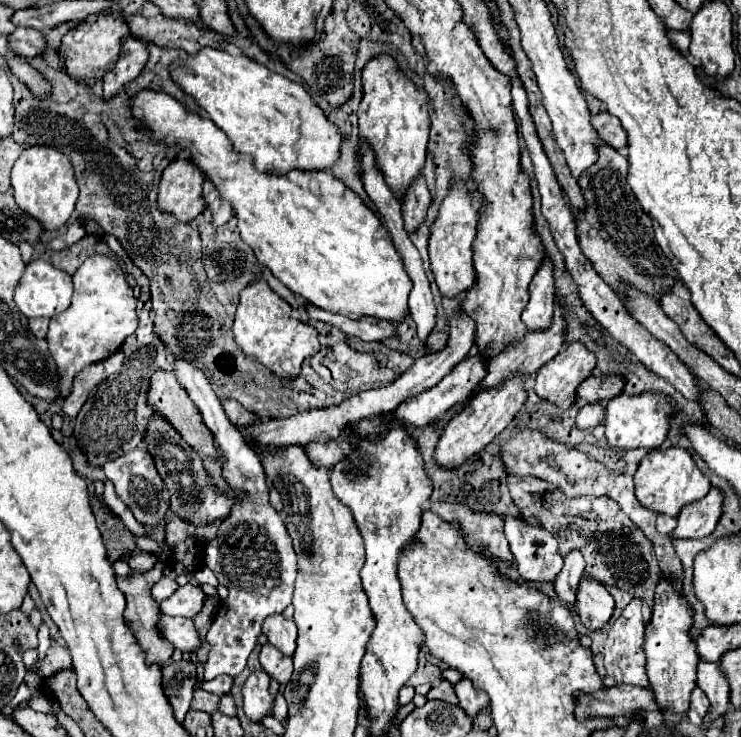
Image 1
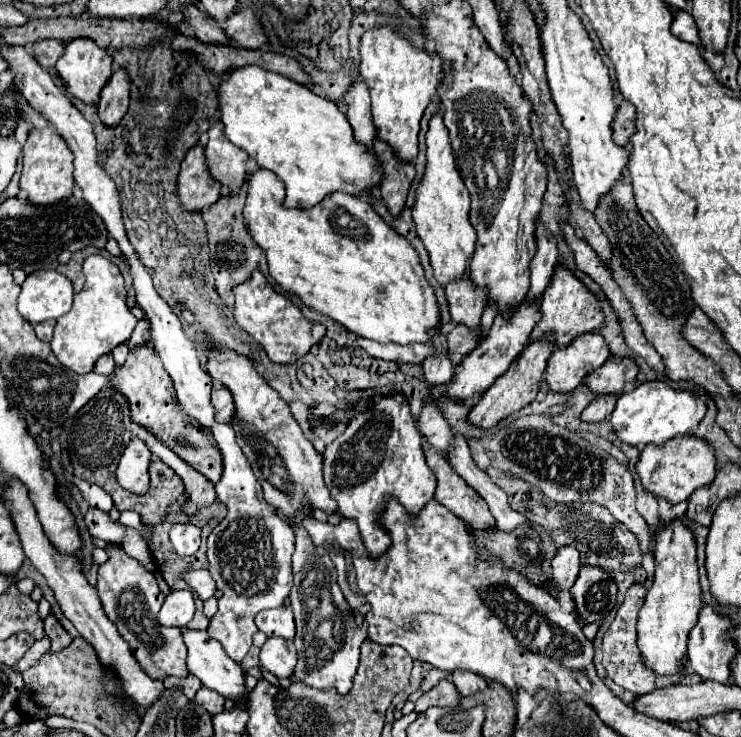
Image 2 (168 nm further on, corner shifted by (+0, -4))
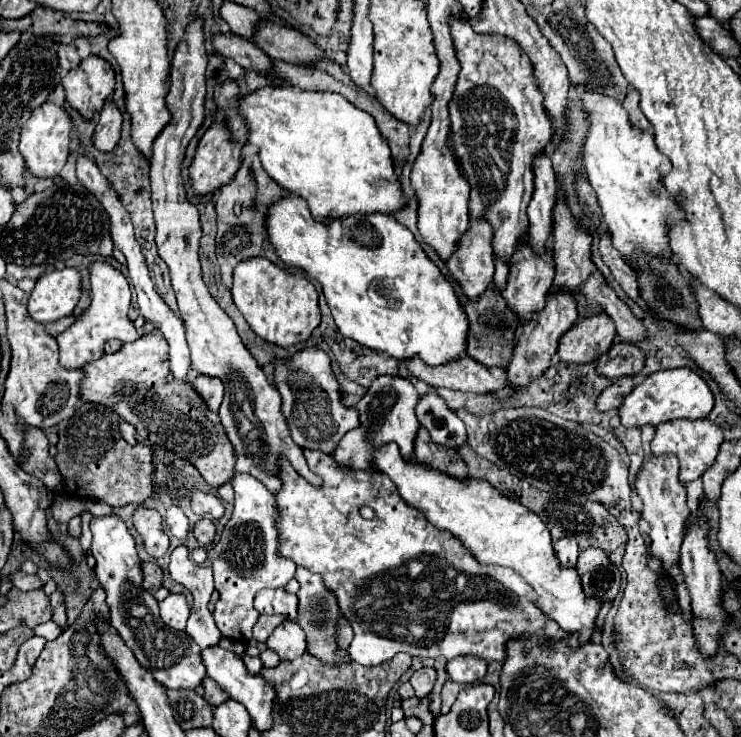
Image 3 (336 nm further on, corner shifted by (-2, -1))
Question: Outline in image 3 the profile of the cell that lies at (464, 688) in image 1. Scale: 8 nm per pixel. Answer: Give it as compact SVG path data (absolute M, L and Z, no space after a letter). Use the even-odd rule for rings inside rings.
M457 657L455 661L447 663L447 673L455 683L473 685L485 677L487 663L479 657Z

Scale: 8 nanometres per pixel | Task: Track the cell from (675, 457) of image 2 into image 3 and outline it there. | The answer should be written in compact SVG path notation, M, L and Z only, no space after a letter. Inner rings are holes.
M699 419L699 421L667 421L663 425L659 425L653 441L651 441L651 453L655 457L665 455L665 453L673 453L677 455L679 463L681 463L681 471L679 471L679 481L681 485L687 485L695 479L699 479L709 467L713 467L717 455L719 455L719 447L723 443L723 433L721 429L707 421L707 419Z

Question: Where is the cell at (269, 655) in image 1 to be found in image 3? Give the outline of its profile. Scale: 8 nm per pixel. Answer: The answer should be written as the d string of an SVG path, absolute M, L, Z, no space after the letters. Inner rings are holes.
M281 623L267 639L267 649L275 651L281 661L299 659L305 653L305 633L297 623Z

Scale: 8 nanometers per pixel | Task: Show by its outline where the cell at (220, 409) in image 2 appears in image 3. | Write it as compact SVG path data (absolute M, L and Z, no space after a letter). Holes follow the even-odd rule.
M197 375L195 377L195 391L201 395L205 401L207 409L219 411L219 405L223 401L223 383L217 377L207 377L207 375Z

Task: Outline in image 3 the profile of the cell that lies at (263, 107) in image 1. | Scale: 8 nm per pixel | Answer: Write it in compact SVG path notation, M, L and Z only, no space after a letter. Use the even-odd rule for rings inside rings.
M267 85L241 95L237 101L237 111L249 129L249 143L259 147L263 169L285 191L301 195L315 219L331 221L331 217L345 217L351 213L391 213L405 205L395 167L391 167L389 145L383 141L375 119L369 113L353 107L337 93L299 91L289 85Z

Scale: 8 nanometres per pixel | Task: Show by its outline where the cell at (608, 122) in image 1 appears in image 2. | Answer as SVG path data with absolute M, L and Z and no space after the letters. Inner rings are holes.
M623 100L619 104L615 122L613 122L613 140L621 146L629 144L629 136L633 136L635 132L635 108L633 104L627 104L627 100Z

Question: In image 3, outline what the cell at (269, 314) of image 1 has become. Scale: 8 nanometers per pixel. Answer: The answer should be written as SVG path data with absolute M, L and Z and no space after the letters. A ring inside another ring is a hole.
M251 257L251 261L243 261L243 265L235 267L231 293L237 309L243 313L251 329L261 339L283 349L305 343L311 337L313 329L317 329L321 323L317 291L313 283L303 275L291 275L285 269L279 269L265 257Z

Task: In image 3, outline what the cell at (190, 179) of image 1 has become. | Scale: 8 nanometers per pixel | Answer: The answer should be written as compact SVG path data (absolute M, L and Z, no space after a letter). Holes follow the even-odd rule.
M213 123L199 139L189 167L189 183L195 195L211 195L227 185L241 165L239 151L241 145L227 141L223 123Z

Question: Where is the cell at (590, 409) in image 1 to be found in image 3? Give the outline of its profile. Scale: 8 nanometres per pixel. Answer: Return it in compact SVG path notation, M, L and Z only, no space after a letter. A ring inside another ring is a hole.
M621 377L621 379L615 379L597 399L597 411L609 411L609 409L617 409L621 403L623 403L623 397L627 393L631 393L633 389L633 381L631 377Z

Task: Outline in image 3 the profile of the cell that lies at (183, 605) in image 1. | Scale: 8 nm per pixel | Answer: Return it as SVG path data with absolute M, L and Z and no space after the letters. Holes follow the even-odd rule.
M171 593L165 601L159 603L161 609L161 621L177 631L185 629L185 623L189 619L189 607L183 593Z

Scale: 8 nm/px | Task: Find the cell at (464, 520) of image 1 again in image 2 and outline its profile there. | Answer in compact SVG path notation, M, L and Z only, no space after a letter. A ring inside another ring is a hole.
M423 442L423 452L425 452L427 466L437 476L435 500L441 502L443 506L447 506L453 514L457 514L461 520L465 520L473 528L495 526L495 520L493 520L485 500L481 500L481 496L477 496L477 492L473 492L473 488L463 484L463 480L447 464L445 456L427 442Z

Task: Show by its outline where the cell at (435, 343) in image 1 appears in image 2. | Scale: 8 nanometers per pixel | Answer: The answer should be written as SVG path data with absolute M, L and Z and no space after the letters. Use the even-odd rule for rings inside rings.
M463 324L455 326L449 334L447 334L447 344L449 344L449 352L459 352L459 354L469 354L473 352L473 348L477 348L481 340L481 330L471 330L465 328Z

